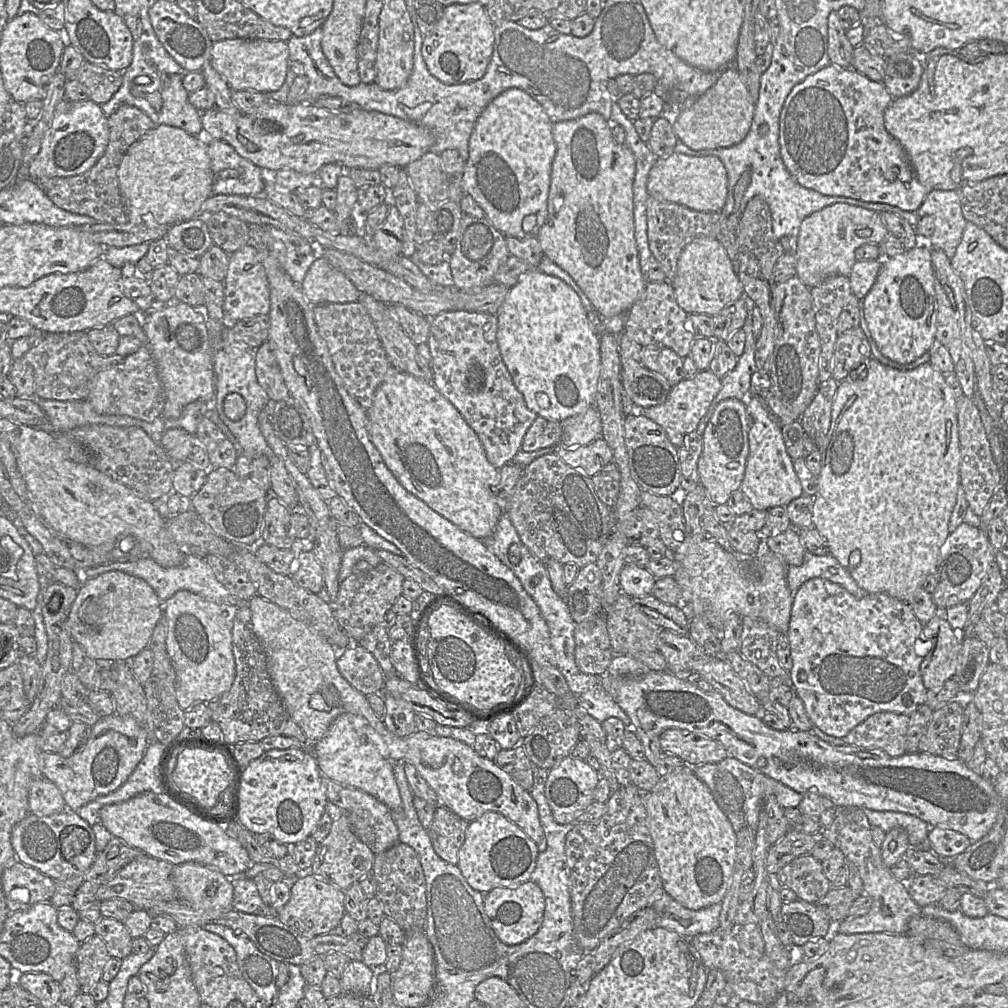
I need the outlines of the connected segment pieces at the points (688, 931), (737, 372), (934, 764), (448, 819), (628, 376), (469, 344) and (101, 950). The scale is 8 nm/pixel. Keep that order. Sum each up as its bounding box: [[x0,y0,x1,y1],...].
[[651,887,722,938],[696,310,758,435],[601,669,1001,842],[427,806,469,865],[621,359,671,408],[427,310,536,470],[77,934,111,992]]

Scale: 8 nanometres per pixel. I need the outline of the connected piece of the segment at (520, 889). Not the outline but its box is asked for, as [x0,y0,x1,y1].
[484,880,545,945]

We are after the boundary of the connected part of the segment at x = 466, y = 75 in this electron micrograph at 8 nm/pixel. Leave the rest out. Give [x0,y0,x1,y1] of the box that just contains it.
[421,3,494,85]

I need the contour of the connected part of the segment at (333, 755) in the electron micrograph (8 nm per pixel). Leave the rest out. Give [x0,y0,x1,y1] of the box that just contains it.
[314,713,402,812]

